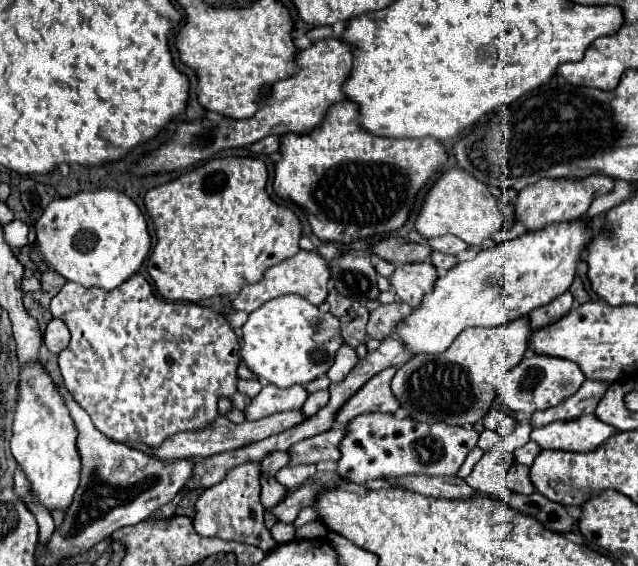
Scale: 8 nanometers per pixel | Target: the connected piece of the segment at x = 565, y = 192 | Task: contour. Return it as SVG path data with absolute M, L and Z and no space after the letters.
M591 175L589 179L585 179L585 183L573 183L573 179L541 179L533 185L527 185L517 195L513 203L515 221L523 223L525 231L539 231L549 223L577 221L585 215L595 197L609 191L613 191L613 181L605 179L605 175Z

